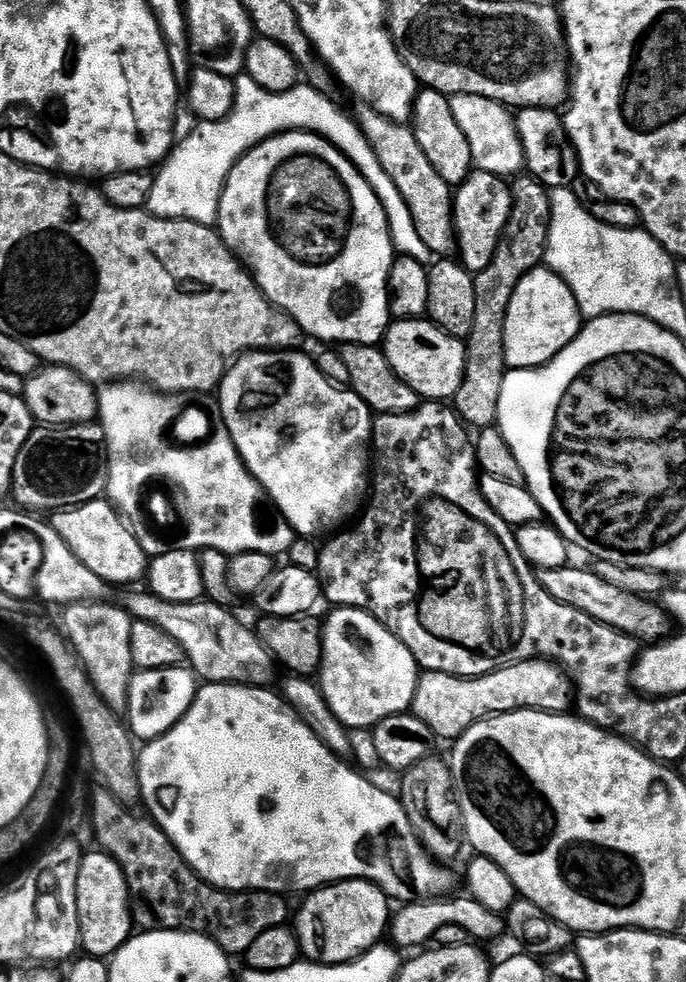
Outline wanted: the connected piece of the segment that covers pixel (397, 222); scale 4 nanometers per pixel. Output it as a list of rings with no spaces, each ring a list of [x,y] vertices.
[[[247,74],[235,77],[235,81],[236,104],[232,107],[232,113],[218,122],[206,120],[197,123],[195,125],[197,128],[181,144],[179,141],[173,147],[168,159],[159,165],[158,171],[155,173],[154,190],[150,190],[150,198],[146,205],[147,211],[151,212],[153,216],[161,216],[167,220],[193,220],[199,224],[215,225],[220,219],[220,199],[224,193],[230,170],[251,148],[256,148],[263,140],[278,136],[281,132],[313,132],[323,140],[330,141],[360,171],[362,178],[366,178],[366,182],[370,182],[374,194],[378,194],[382,206],[386,210],[392,245],[395,246],[397,253],[414,258],[426,266],[436,263],[437,256],[432,253],[430,246],[426,246],[426,242],[422,242],[422,238],[414,226],[410,206],[406,206],[402,194],[398,194],[398,186],[394,186],[394,182],[390,182],[390,174],[386,174],[386,170],[382,170],[382,162],[378,162],[378,154],[374,154],[359,123],[353,117],[351,120],[331,100],[333,98],[331,95],[307,86],[297,86],[288,92],[267,92],[262,90],[262,86],[258,86],[258,82],[254,82],[254,78],[250,78]]]

